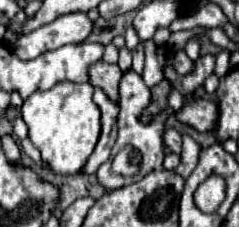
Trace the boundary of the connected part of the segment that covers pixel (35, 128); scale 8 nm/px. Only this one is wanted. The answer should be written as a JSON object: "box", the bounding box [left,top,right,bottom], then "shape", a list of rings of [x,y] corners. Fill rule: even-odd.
{"box":[21,82,101,174],"shape":[[[59,82],[45,92],[31,94],[21,106],[21,116],[29,126],[29,140],[41,150],[43,160],[57,174],[77,174],[99,142],[101,112],[93,102],[93,90],[89,82]]]}

